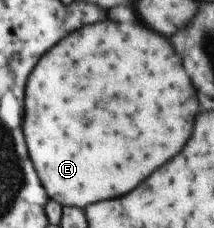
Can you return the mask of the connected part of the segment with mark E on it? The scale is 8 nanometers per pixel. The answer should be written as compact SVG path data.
M102 20L98 24L86 26L86 30L74 32L74 34L70 34L70 38L64 38L62 42L58 42L58 46L54 46L54 50L50 50L50 54L46 54L46 58L40 58L40 62L34 66L34 74L30 74L30 82L26 82L26 122L22 122L22 132L26 134L26 146L30 146L30 160L34 162L34 168L38 170L38 178L42 178L42 186L46 186L46 194L50 194L50 198L62 206L76 206L84 209L92 202L128 194L146 176L150 176L158 166L162 166L164 162L174 158L192 134L192 124L194 124L196 112L198 112L196 92L180 64L180 58L170 48L170 44L164 36L148 30L146 22L116 24L112 20Z

